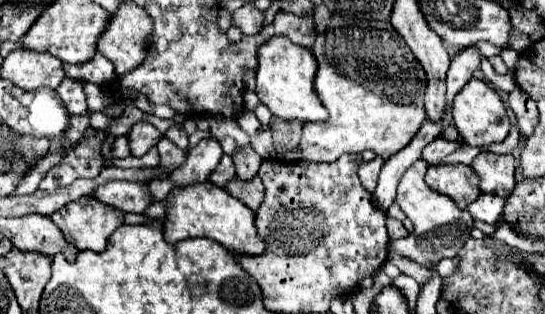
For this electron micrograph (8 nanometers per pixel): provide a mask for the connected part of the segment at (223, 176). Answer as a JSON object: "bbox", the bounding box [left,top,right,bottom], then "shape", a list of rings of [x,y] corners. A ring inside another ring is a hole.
{"bbox":[208,155,236,187],"shape":[[[224,155],[224,157],[220,159],[220,165],[216,165],[216,169],[210,173],[208,181],[214,183],[214,185],[218,185],[218,187],[226,187],[226,183],[228,183],[230,179],[234,179],[234,177],[236,177],[236,171],[234,171],[232,157],[230,157],[230,155]]]}

